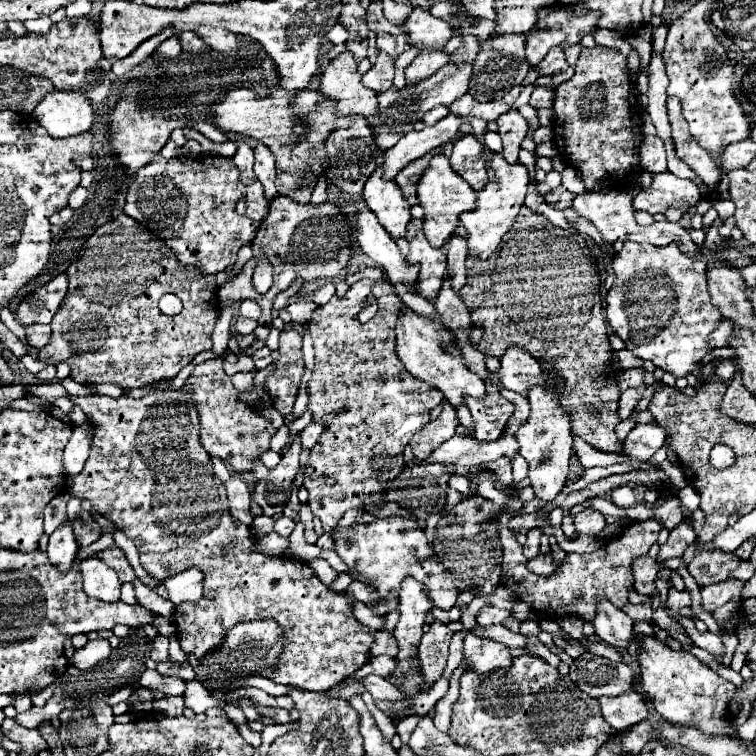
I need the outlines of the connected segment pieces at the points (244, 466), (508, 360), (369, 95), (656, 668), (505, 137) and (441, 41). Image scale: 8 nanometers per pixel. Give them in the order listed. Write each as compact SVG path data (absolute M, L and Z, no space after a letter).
M215 358L195 365L184 388L194 394L193 402L198 406L200 416L200 442L206 452L218 456L238 474L250 472L252 460L260 458L260 454L270 448L270 438L276 434L276 428L260 416L254 406L250 414L250 406L238 402L238 392L232 386L230 376L224 372L223 359Z
M518 346L508 348L500 364L502 368L498 372L498 378L502 386L522 396L526 396L526 390L530 390L530 386L538 386L538 382L542 382L540 364L534 362L534 358Z
M344 52L330 62L320 78L320 92L324 98L336 100L338 116L370 116L376 112L376 92L362 86L362 74L356 68L354 56Z
M642 636L638 650L640 664L640 684L642 694L654 704L656 712L662 714L664 720L684 724L690 728L698 728L706 734L724 734L736 732L726 706L734 696L736 686L724 678L720 678L712 668L704 666L698 658L694 658L686 650L672 650L656 636Z
M510 110L498 118L498 126L500 126L502 142L504 142L504 154L502 156L506 158L506 162L514 164L514 162L518 162L520 142L524 140L524 136L528 132L528 122L524 120L524 116L520 112Z
M422 8L412 10L406 28L410 32L410 46L444 46L452 38L452 28Z

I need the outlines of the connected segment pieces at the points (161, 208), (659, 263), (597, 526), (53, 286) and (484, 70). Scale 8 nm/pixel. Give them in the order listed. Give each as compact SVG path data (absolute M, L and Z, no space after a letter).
M158 154L158 158L138 170L134 184L128 188L126 194L124 214L146 226L160 240L166 240L166 246L174 250L174 256L178 264L182 264L182 268L192 266L198 268L200 274L218 274L236 262L238 250L254 240L259 228L259 223L236 212L236 202L246 194L246 186L242 186L238 174L240 172L232 158L202 154L198 158L178 156L166 160Z
M626 242L614 262L614 286L606 294L606 318L612 330L622 338L626 348L654 366L670 372L674 378L684 378L696 370L700 360L708 354L708 334L718 328L722 316L712 306L706 290L706 262L692 262L676 244L658 248L650 244Z
M584 508L574 516L576 532L578 534L598 535L606 526L606 516L594 508Z
M58 274L52 282L42 286L38 292L30 294L22 300L18 306L16 318L22 326L28 324L50 324L56 310L60 308L60 302L64 300L68 292L68 278L64 274Z
M510 34L510 36L500 36L500 38L488 38L480 50L478 50L478 58L474 62L474 70L472 70L472 78L470 78L470 94L474 96L476 102L490 102L490 100L502 100L504 94L514 88L520 86L522 80L526 78L530 64L524 56L524 36L520 34Z

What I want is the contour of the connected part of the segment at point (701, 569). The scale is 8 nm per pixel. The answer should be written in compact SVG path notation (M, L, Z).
M698 550L694 560L688 564L688 572L694 576L698 586L708 586L724 582L728 578L728 572L734 570L738 564L740 560L734 554L724 554L720 550Z

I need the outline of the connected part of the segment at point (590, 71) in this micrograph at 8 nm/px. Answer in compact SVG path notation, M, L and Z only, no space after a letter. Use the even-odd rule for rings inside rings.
M582 48L574 76L556 88L556 144L562 160L582 174L588 190L608 178L626 178L628 170L640 162L640 104L624 66L626 56L614 48Z

